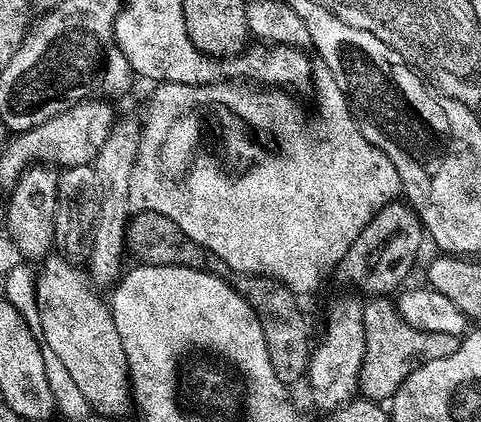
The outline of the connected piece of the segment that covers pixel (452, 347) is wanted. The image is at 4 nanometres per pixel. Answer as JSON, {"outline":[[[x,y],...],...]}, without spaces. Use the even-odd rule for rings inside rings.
{"outline":[[[373,295],[361,309],[361,322],[365,332],[365,348],[361,360],[360,390],[366,398],[378,403],[393,396],[397,388],[422,365],[431,360],[455,355],[459,338],[443,335],[439,331],[419,331],[398,316],[396,304],[388,296]]]}

